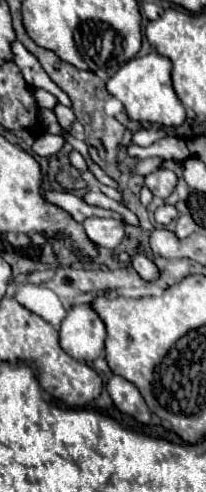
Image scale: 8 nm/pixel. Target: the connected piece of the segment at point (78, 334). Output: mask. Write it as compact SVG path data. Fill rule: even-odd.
M91 303L73 305L59 329L61 347L79 361L95 361L103 353L105 323Z

